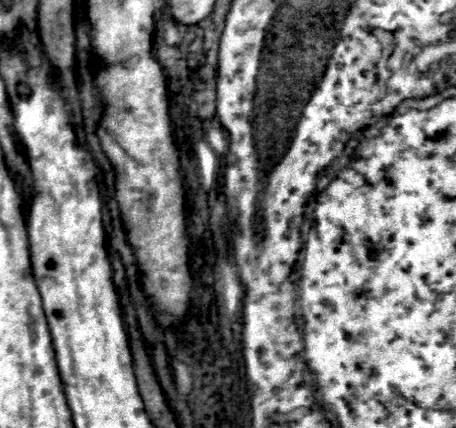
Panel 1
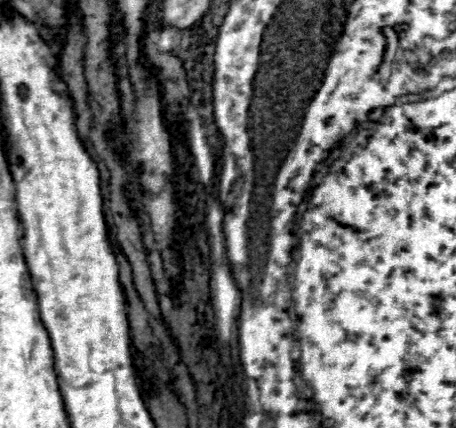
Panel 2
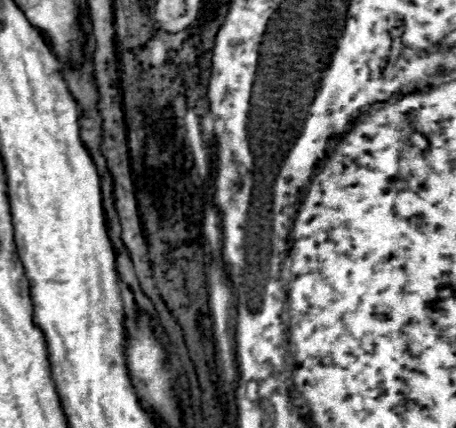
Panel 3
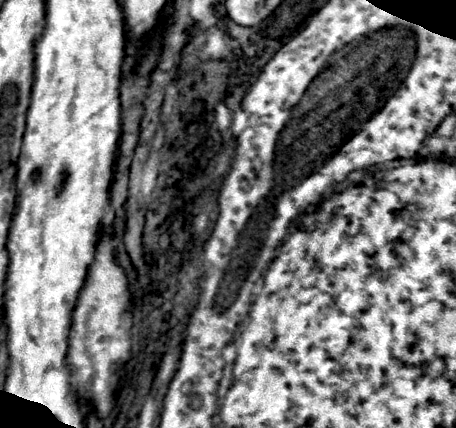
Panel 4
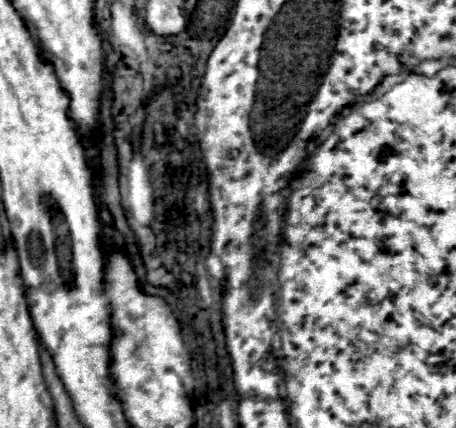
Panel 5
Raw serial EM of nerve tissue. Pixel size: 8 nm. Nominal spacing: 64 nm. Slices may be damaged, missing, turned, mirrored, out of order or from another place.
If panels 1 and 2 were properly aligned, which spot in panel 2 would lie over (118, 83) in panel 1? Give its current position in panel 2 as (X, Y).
(118, 83)

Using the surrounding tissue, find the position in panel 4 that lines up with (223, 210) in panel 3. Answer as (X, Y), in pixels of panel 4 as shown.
(225, 208)

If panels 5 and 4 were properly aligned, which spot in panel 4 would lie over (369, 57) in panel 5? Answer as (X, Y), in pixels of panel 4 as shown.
(416, 119)

